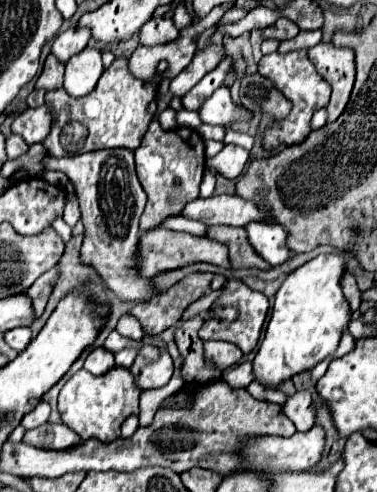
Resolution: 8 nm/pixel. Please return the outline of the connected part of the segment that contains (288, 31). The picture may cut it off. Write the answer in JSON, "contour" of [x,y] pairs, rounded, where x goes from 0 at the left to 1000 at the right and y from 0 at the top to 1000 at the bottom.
{"contour":[[[735,39],[724,51],[714,51],[708,59],[698,59],[698,79],[729,75],[740,83],[756,83],[756,79],[777,79],[788,67],[793,67],[793,55],[777,43],[767,43],[767,39]]]}

